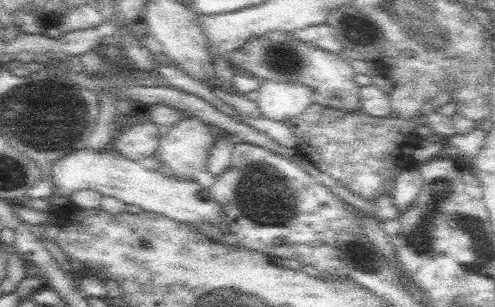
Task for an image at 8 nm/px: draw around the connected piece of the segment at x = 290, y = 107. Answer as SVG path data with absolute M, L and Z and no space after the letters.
M267 80L257 93L257 115L284 123L305 113L313 104L313 90L309 90L309 86L303 86L303 83Z

